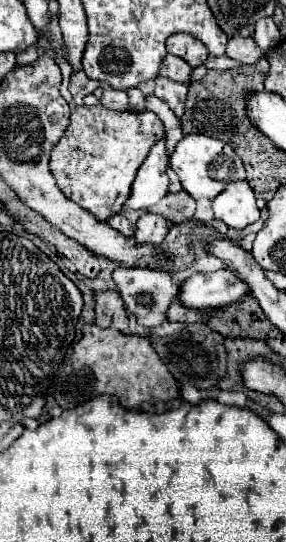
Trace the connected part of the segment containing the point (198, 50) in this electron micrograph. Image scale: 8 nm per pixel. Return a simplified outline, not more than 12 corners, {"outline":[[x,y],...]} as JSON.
{"outline":[[191,34],[167,38],[167,52],[193,66],[207,60],[209,52]]}

